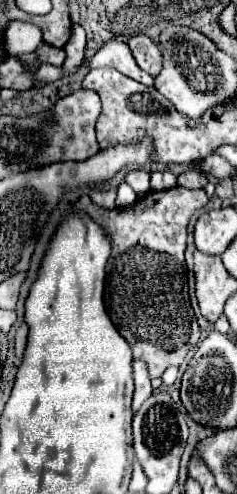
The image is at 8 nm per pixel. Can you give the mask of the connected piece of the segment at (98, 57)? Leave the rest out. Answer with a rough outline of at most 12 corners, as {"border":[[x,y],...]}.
{"border":[[107,42],[89,68],[113,66],[125,76],[153,86],[125,42]]}

